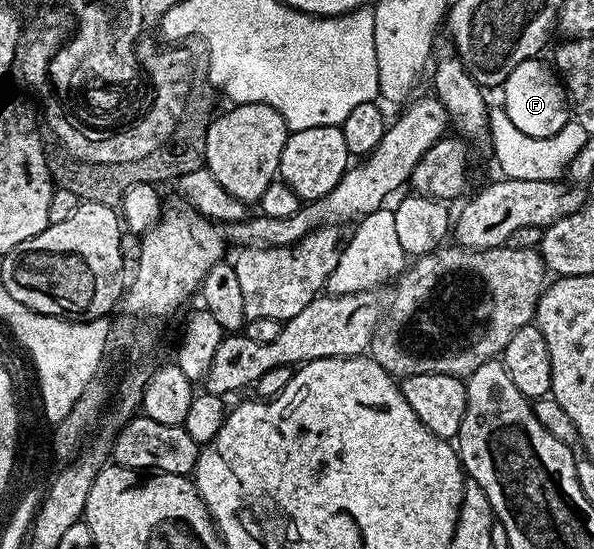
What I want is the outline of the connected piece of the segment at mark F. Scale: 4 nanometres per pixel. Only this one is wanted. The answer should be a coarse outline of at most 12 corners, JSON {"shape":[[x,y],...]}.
{"shape":[[526,59],[501,106],[529,137],[569,122],[567,88],[550,62]]}

